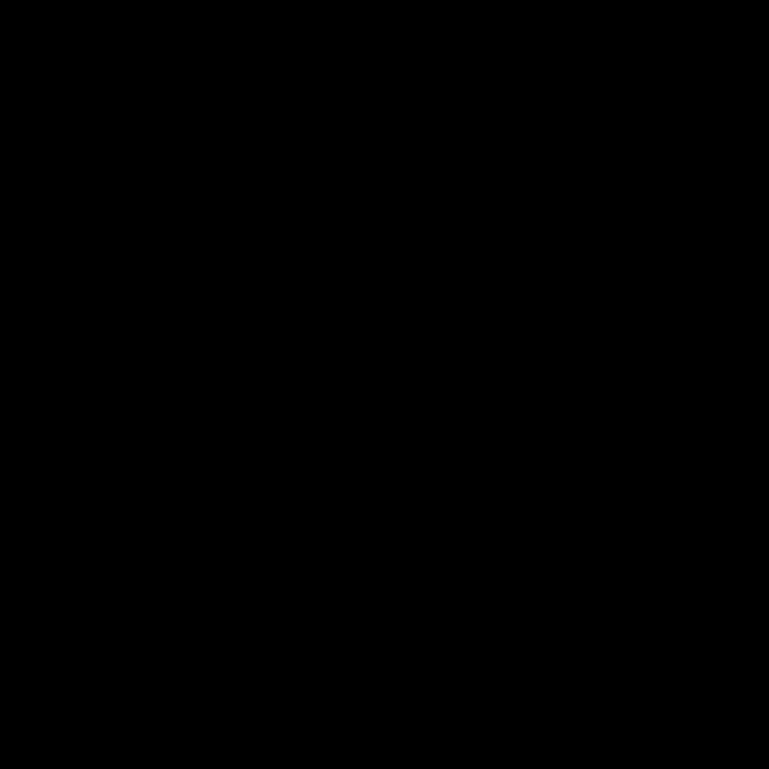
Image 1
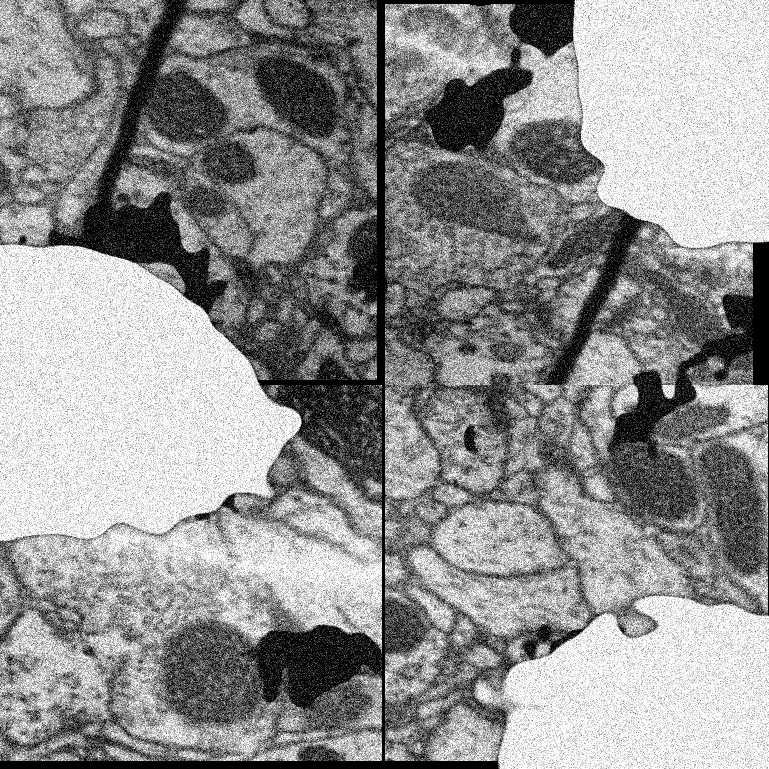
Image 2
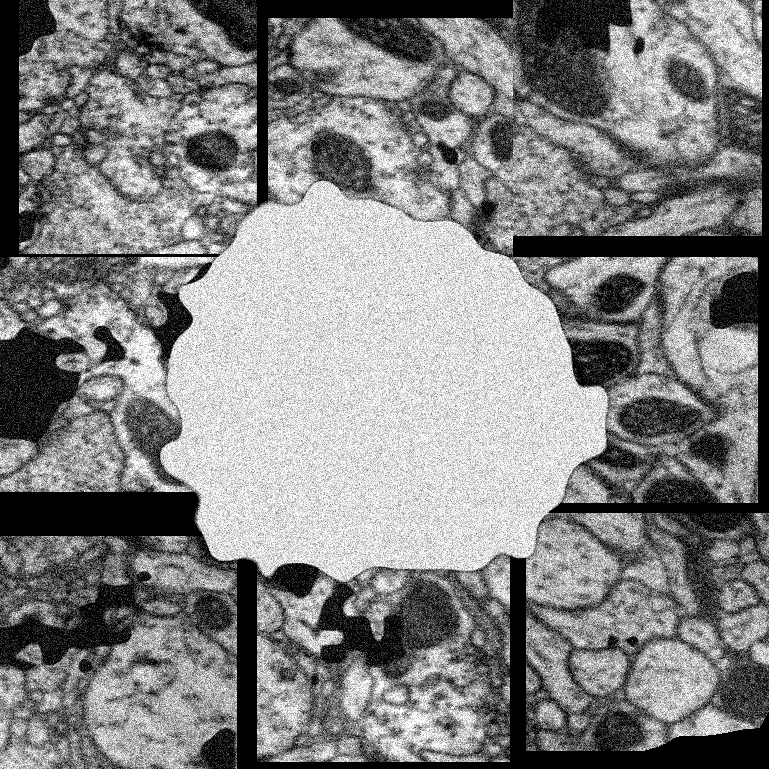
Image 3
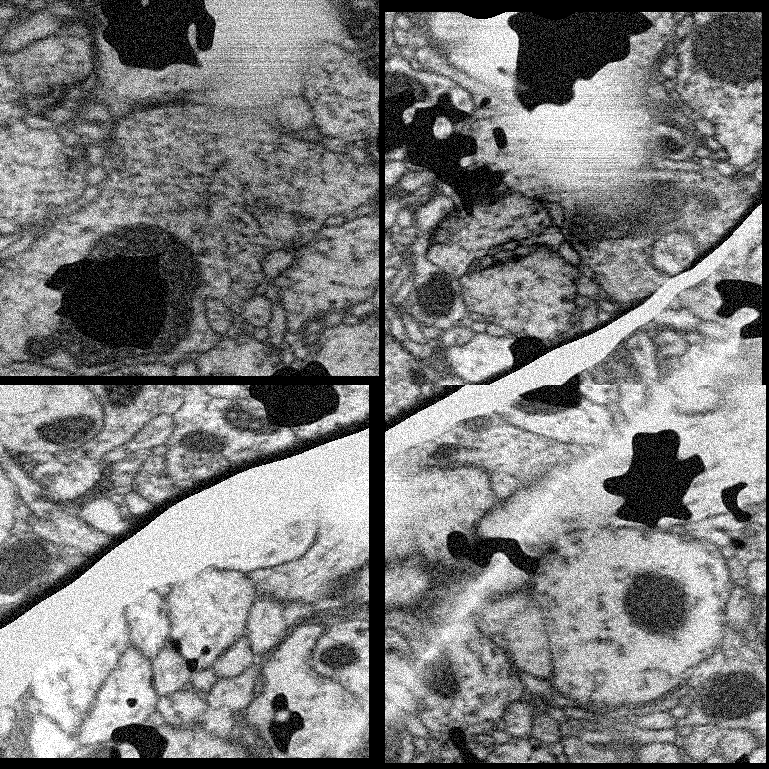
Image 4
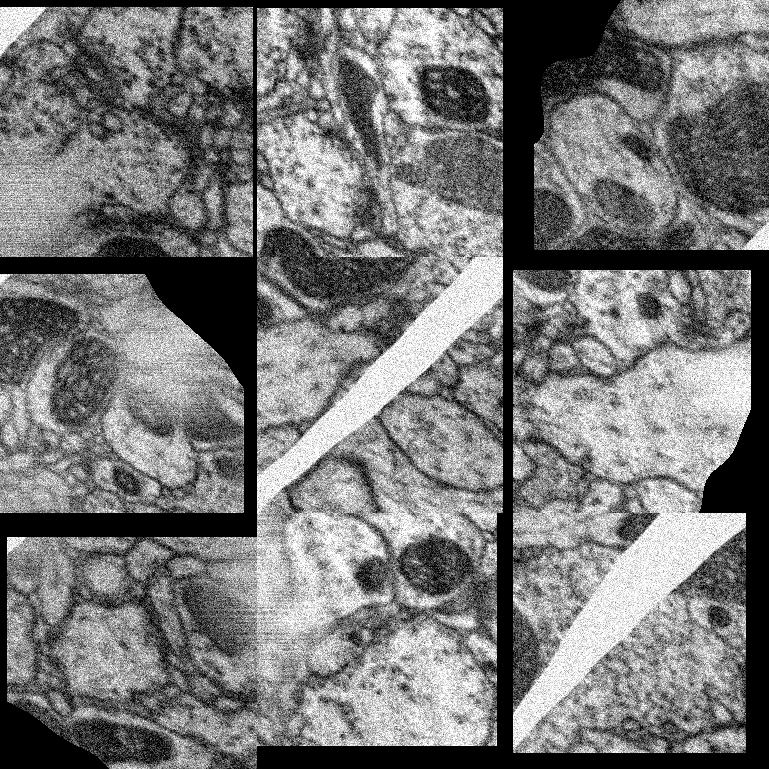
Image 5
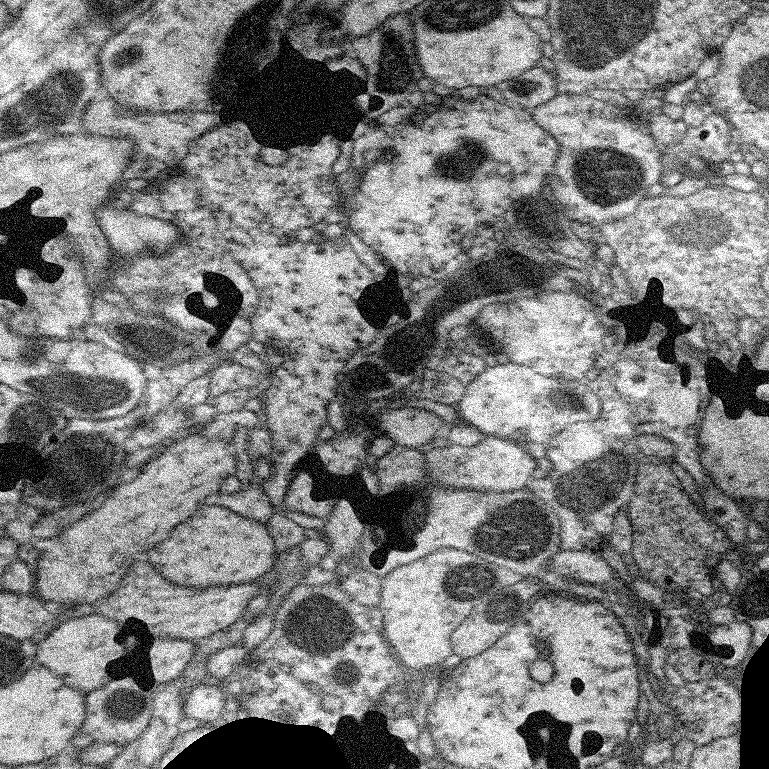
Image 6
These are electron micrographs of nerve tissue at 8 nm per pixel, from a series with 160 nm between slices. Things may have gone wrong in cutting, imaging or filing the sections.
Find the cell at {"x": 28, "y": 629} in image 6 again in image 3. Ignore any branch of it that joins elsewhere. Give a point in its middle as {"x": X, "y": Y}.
{"x": 737, "y": 630}

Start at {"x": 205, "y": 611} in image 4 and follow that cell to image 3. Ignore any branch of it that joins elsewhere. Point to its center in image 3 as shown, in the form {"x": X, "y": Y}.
{"x": 598, "y": 671}

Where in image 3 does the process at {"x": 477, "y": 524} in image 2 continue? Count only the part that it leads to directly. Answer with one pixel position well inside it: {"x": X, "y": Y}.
{"x": 553, "y": 562}

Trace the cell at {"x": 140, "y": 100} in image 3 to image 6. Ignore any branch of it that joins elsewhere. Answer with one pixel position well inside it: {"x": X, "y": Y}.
{"x": 702, "y": 151}

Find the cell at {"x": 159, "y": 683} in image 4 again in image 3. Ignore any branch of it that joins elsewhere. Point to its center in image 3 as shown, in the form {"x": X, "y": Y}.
{"x": 626, "y": 741}

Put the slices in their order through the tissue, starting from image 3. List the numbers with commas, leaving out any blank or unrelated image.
3, 6, 2, 5, 4

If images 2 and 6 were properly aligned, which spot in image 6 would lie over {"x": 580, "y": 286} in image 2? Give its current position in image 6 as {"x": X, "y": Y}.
{"x": 577, "y": 301}

